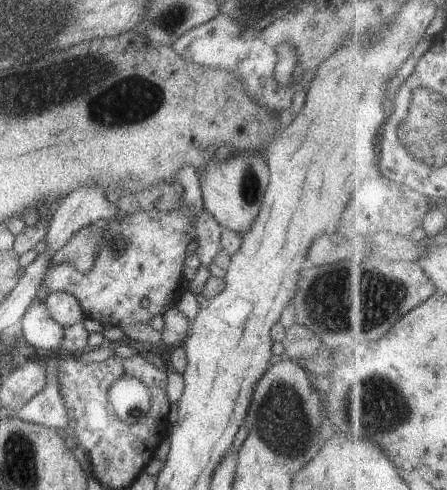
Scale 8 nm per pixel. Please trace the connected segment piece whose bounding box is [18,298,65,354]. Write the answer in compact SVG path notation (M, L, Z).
M38 298L20 321L18 331L29 345L48 354L62 347L65 336L65 329L50 317L45 302Z

